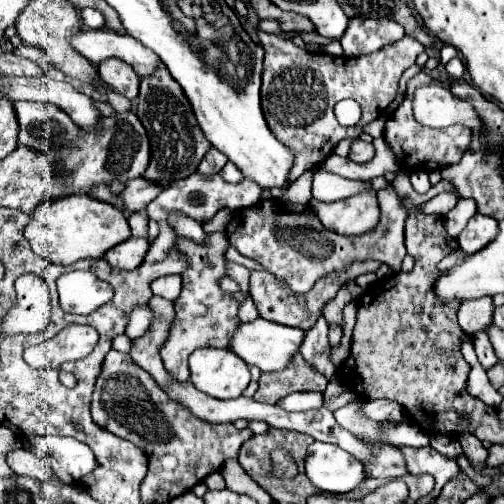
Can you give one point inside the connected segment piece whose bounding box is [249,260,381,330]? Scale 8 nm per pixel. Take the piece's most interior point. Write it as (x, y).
(274, 300)

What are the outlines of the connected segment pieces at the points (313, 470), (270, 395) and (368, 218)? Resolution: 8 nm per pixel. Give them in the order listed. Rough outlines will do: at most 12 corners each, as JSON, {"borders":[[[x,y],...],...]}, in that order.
{"borders":[[[325,442],[305,468],[319,490],[351,492],[367,480],[359,460]],[[301,354],[283,372],[263,372],[259,402],[293,392],[323,392],[327,378]],[[375,194],[311,200],[327,230],[367,234],[379,224]]]}

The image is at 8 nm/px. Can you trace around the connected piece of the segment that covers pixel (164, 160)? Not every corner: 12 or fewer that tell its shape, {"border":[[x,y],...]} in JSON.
{"border":[[161,66],[141,80],[137,116],[151,142],[143,176],[191,176],[211,148]]}

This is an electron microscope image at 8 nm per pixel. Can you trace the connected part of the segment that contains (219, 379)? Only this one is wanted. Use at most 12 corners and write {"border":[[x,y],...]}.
{"border":[[229,348],[189,356],[191,384],[231,400],[247,388],[249,366]]}

